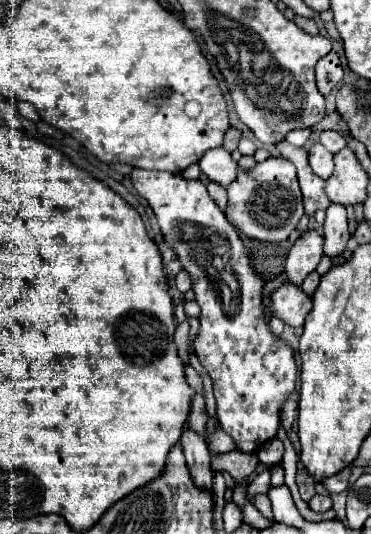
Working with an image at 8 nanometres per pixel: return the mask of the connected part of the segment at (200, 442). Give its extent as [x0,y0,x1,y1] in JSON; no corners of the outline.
[179,428,213,488]

